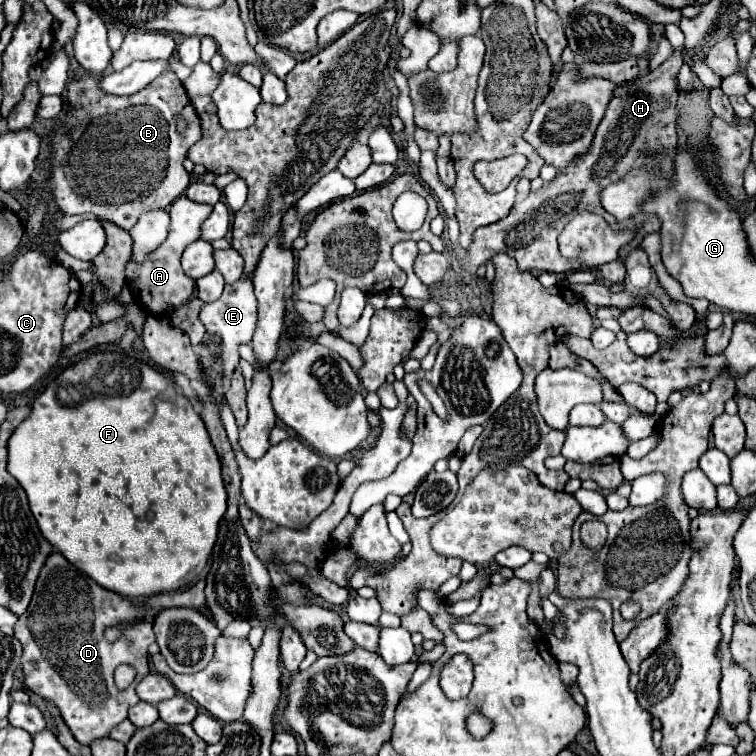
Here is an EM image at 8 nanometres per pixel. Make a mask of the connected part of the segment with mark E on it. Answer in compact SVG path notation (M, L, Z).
M240 279L232 285L228 285L222 293L222 297L214 303L206 303L200 311L200 319L206 325L208 337L212 335L220 335L222 337L222 347L220 347L220 361L222 361L222 371L224 371L224 389L230 383L230 375L234 373L236 365L238 365L238 345L240 343L250 343L254 329L256 329L256 321L258 321L258 301L254 297L254 289L252 289L252 281L248 279Z

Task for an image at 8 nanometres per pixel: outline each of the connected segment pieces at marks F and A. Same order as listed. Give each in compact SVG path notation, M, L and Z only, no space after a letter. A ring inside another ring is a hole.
M96 353L68 367L56 379L56 383L48 385L48 389L32 403L32 415L18 425L8 441L8 471L12 471L12 475L26 491L40 533L52 543L52 547L58 549L74 567L92 577L98 585L130 599L180 591L192 585L208 563L218 537L218 523L226 513L226 489L222 483L220 459L212 449L208 431L204 429L204 421L192 409L192 403L174 391L168 377L124 353Z
M182 195L170 205L168 213L170 213L170 227L168 227L166 241L158 249L150 251L142 263L134 263L134 259L130 257L130 263L124 269L126 279L134 281L138 287L138 293L136 293L138 305L148 309L146 313L150 313L150 315L166 315L166 313L170 313L190 301L194 287L196 287L196 281L190 279L182 271L180 257L182 257L182 251L186 249L188 243L194 243L196 239L200 239L200 225L212 213L212 207L202 205L202 203L194 203Z

